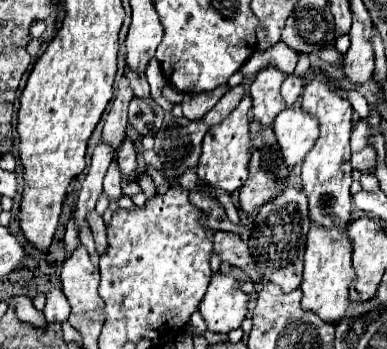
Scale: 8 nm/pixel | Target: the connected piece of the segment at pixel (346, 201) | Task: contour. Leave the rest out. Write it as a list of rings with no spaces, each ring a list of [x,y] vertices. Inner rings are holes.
[[[322,76],[310,80],[302,94],[302,110],[316,116],[320,124],[320,136],[302,164],[302,192],[308,196],[310,222],[324,228],[344,230],[350,224],[352,214],[352,166],[350,166],[350,128],[352,128],[352,106],[346,98],[340,98],[336,90],[324,84]]]

